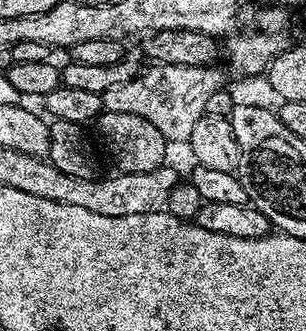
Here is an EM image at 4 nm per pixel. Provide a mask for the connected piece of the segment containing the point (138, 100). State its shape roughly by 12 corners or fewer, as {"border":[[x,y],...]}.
{"border":[[152,63],[101,93],[104,109],[190,141],[219,66]]}

